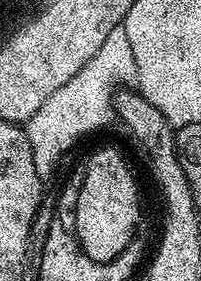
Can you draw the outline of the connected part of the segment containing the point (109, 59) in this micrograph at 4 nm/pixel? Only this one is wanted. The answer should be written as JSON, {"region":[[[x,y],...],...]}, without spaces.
{"region":[[[123,24],[118,25],[117,27],[113,27],[111,31],[109,31],[109,38],[105,39],[104,43],[101,43],[101,48],[97,51],[97,55],[93,57],[93,59],[89,59],[88,63],[85,63],[85,66],[81,67],[80,71],[77,75],[73,75],[73,78],[69,79],[65,86],[59,87],[57,91],[53,91],[49,98],[46,99],[45,103],[41,105],[37,109],[37,111],[30,117],[30,119],[25,123],[25,128],[27,131],[27,138],[30,141],[30,147],[33,151],[33,161],[34,167],[37,168],[37,171],[42,178],[48,178],[49,174],[51,174],[55,167],[58,165],[61,157],[69,152],[79,141],[79,139],[87,136],[89,133],[101,129],[107,126],[111,121],[114,122],[115,119],[115,112],[114,112],[114,94],[115,94],[115,87],[113,85],[119,84],[119,87],[131,87],[134,86],[138,82],[138,75],[137,75],[137,67],[136,67],[136,60],[133,57],[133,47],[130,46],[129,42],[129,35],[126,34],[125,27]]]}

